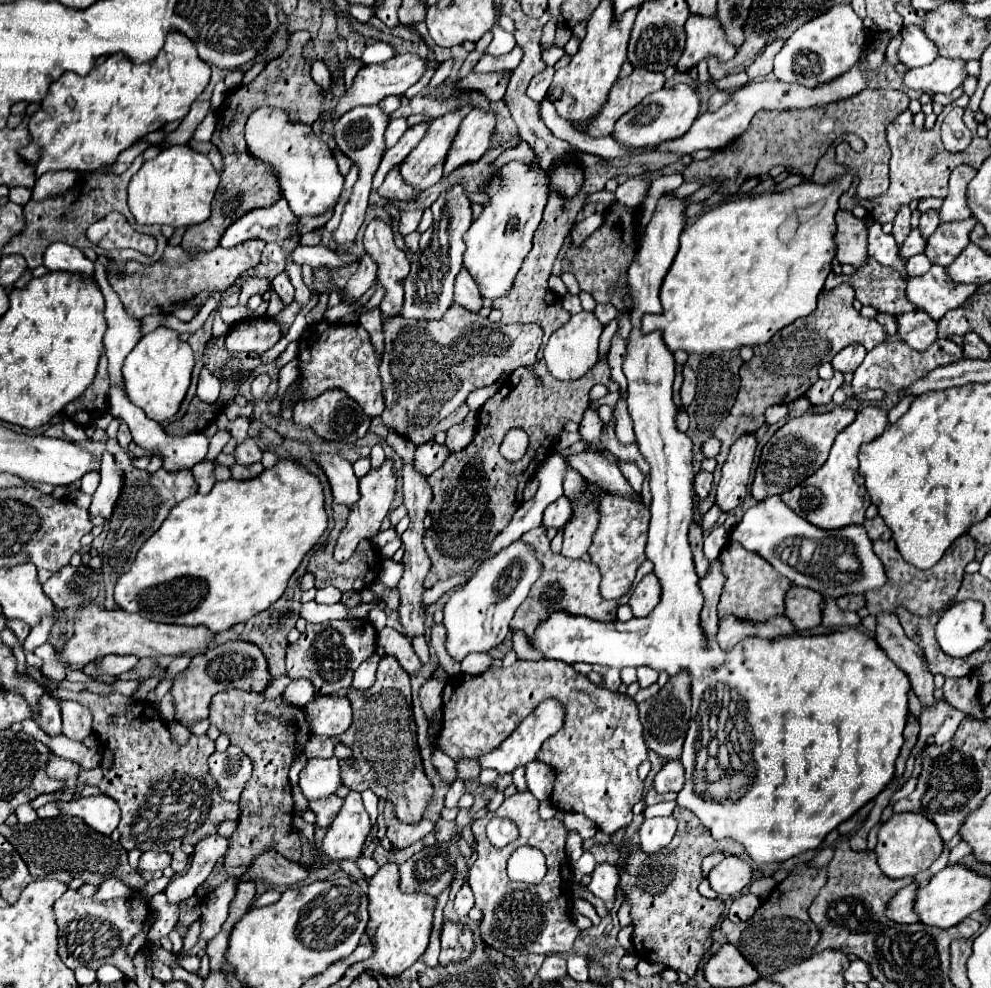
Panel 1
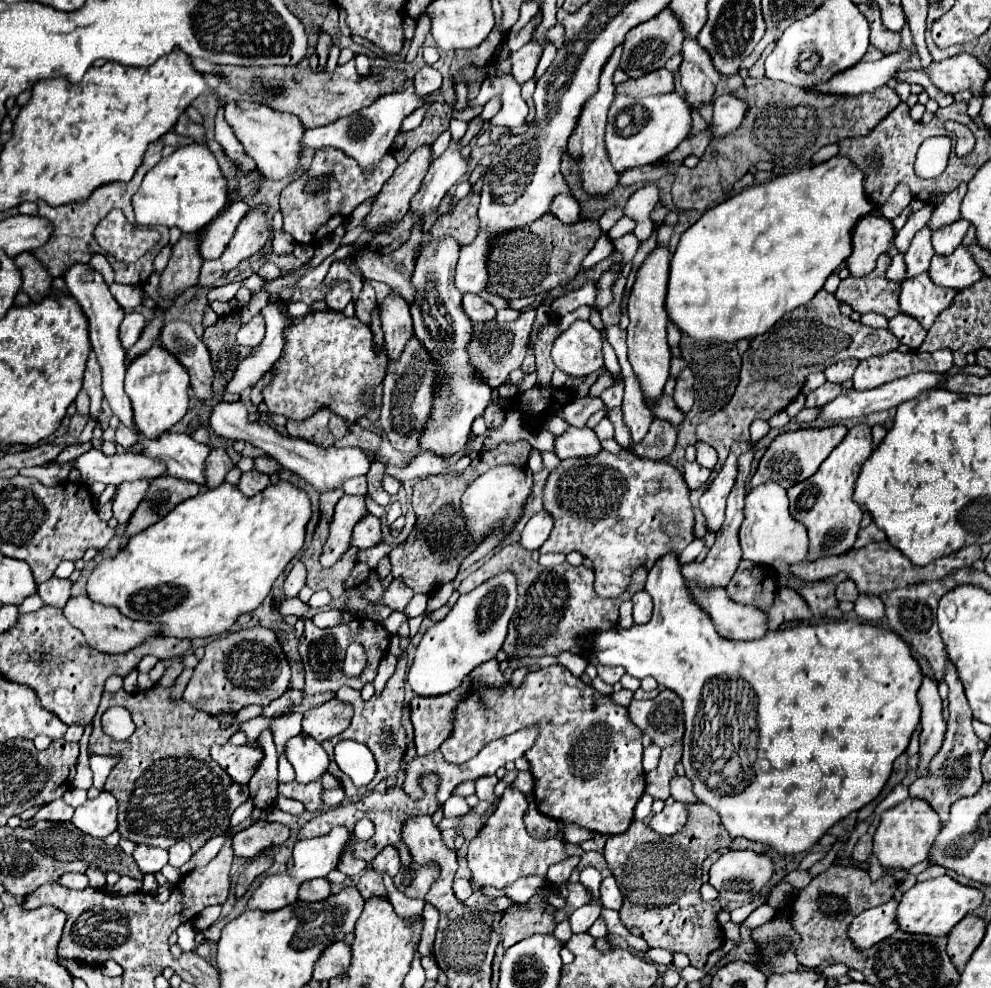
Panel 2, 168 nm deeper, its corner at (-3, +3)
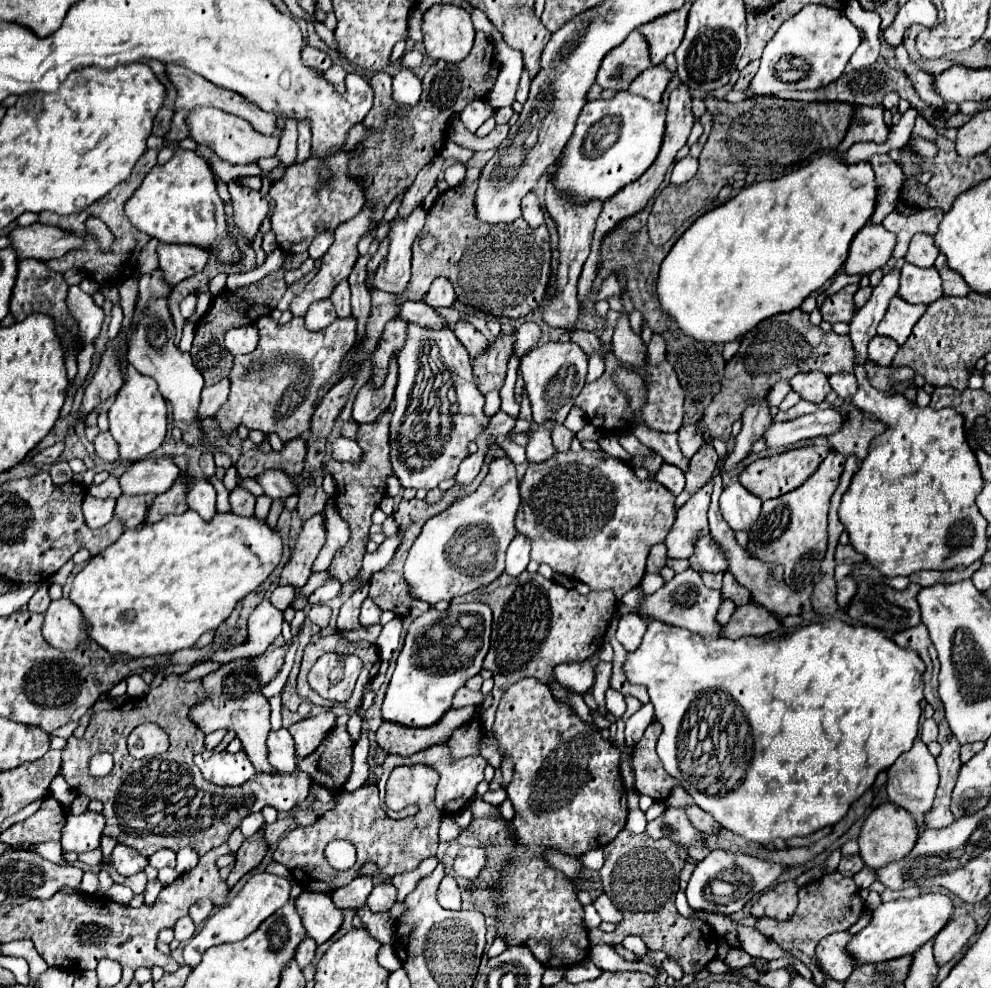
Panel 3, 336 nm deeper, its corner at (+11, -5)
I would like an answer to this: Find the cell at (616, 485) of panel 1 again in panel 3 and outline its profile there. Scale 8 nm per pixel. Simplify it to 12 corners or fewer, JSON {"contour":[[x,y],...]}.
{"contour":[[534,424],[526,430],[528,462],[544,462],[556,450],[550,430]]}

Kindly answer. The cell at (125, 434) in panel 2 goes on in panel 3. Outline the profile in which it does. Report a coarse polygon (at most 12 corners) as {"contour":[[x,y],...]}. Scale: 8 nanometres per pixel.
{"contour":[[110,432],[94,440],[96,454],[106,462],[118,458],[118,444]]}

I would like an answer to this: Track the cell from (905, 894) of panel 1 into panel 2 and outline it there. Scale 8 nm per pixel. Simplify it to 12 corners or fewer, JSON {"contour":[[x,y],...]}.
{"contour":[[896,900],[862,912],[848,928],[860,950],[898,930]]}

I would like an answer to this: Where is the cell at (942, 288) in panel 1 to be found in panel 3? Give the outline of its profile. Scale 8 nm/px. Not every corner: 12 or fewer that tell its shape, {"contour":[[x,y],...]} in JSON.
{"contour":[[890,300],[876,334],[898,346],[906,342],[924,304]]}

